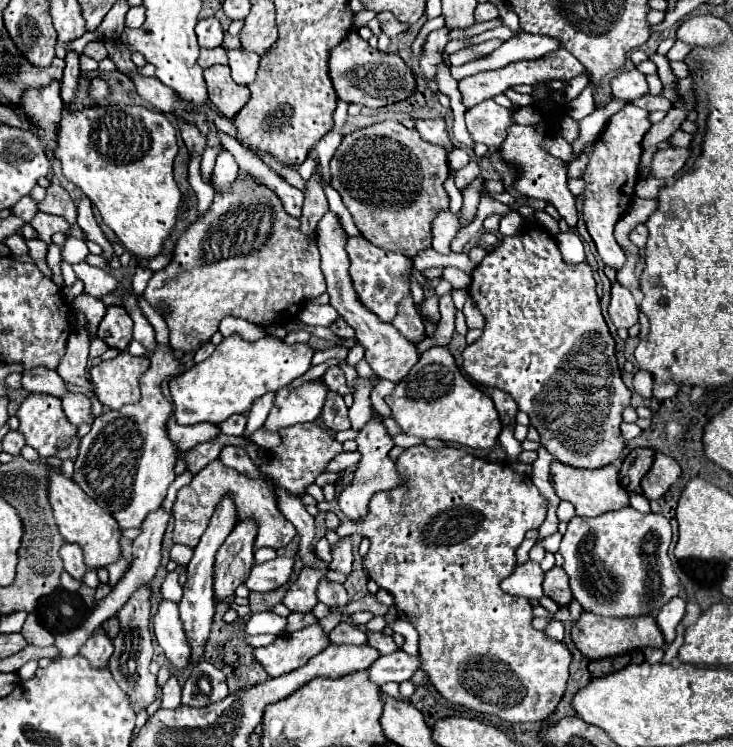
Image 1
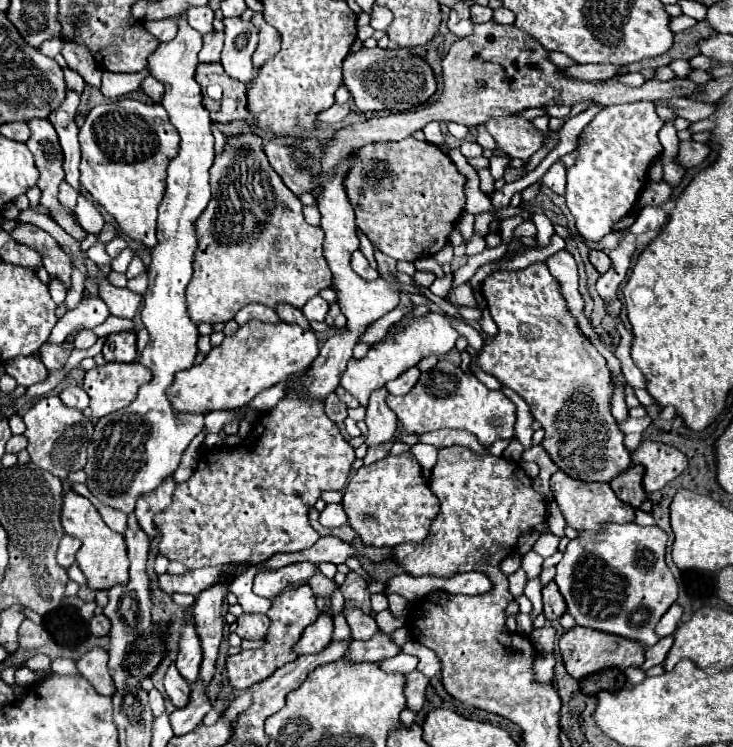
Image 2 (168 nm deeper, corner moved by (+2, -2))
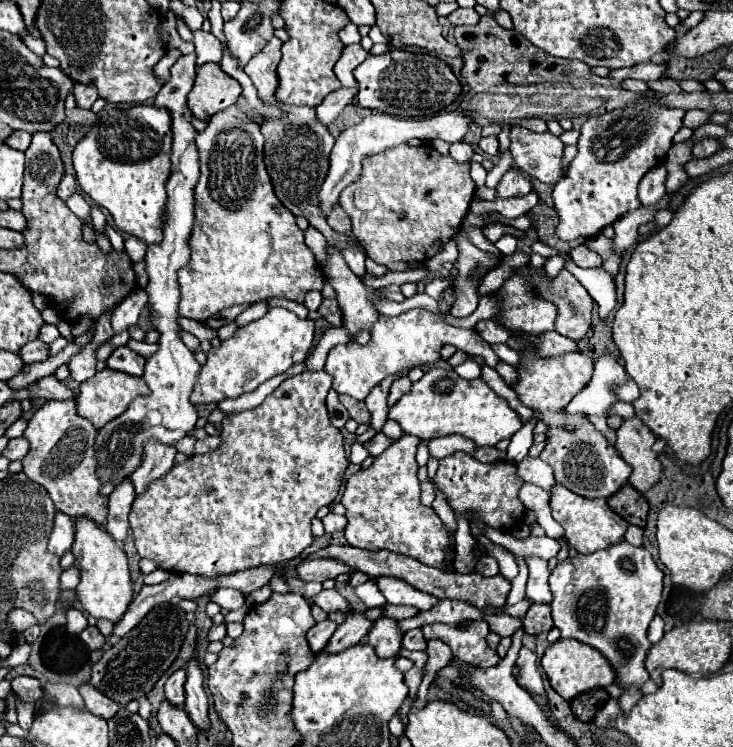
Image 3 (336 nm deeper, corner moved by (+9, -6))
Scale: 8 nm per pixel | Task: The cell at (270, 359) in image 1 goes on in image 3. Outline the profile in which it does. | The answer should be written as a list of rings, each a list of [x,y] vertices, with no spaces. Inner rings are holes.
[[[270,308],[266,312],[266,316],[238,328],[232,338],[224,340],[218,348],[212,348],[208,352],[208,362],[200,370],[200,376],[196,380],[190,402],[192,404],[208,404],[208,402],[218,404],[224,398],[238,398],[244,392],[256,390],[262,382],[274,378],[276,374],[286,372],[292,364],[306,360],[310,354],[310,348],[312,348],[312,340],[314,340],[314,320],[310,320],[310,318],[300,320],[294,312],[290,312],[286,308]]]

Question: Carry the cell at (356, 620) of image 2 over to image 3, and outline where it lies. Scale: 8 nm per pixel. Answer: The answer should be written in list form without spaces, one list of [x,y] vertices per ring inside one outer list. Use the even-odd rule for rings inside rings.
[[[322,590],[314,598],[314,604],[318,604],[324,612],[350,612],[348,602],[336,592],[336,590]]]

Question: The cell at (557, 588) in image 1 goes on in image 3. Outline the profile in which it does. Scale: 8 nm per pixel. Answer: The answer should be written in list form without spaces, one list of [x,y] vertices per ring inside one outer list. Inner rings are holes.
[[[532,604],[522,620],[524,624],[524,632],[538,636],[538,634],[546,634],[552,628],[552,612],[548,604]]]

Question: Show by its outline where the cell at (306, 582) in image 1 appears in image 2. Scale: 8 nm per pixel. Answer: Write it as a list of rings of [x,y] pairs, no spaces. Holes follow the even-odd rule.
[[[303,584],[299,588],[291,588],[291,590],[281,592],[273,600],[273,606],[267,612],[267,616],[271,620],[271,628],[269,628],[269,632],[265,636],[265,642],[267,644],[263,644],[263,648],[259,648],[259,650],[241,650],[239,654],[227,658],[227,674],[229,674],[229,680],[239,690],[245,690],[245,688],[253,686],[255,682],[261,682],[261,680],[269,678],[271,672],[275,672],[283,664],[293,662],[297,658],[293,654],[291,646],[299,640],[299,634],[303,632],[303,628],[309,626],[309,624],[313,624],[317,620],[315,596],[313,596],[311,588],[307,584]]]

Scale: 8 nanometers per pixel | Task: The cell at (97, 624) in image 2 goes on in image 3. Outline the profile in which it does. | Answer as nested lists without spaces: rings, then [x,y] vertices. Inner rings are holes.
[[[88,626],[88,628],[80,634],[80,638],[82,638],[82,642],[84,642],[90,650],[100,650],[100,648],[104,646],[104,642],[106,642],[106,638],[100,634],[100,630],[98,630],[96,626]]]

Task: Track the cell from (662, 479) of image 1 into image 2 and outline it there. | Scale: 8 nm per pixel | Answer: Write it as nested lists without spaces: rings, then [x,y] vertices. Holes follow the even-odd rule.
[[[641,442],[633,452],[633,464],[645,466],[643,488],[647,494],[653,494],[687,468],[687,456],[661,442]]]

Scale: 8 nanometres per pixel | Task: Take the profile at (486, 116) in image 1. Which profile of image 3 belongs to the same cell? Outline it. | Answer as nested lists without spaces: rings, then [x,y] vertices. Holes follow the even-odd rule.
[[[512,126],[510,150],[514,154],[514,164],[532,178],[544,184],[556,184],[566,176],[562,166],[564,144],[550,132],[536,134],[520,126]]]

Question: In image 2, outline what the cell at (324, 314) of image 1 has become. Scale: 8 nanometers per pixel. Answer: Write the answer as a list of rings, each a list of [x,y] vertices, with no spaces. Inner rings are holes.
[[[315,296],[315,298],[311,298],[311,300],[301,308],[301,312],[303,312],[303,316],[305,316],[309,322],[313,322],[313,320],[323,322],[325,316],[327,316],[327,308],[329,308],[329,304],[327,304],[321,296]]]

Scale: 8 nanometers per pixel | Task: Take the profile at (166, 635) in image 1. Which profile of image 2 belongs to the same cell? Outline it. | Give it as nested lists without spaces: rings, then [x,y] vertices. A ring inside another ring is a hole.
[[[173,662],[169,664],[169,670],[167,670],[167,674],[165,674],[163,684],[165,684],[167,696],[171,698],[171,702],[173,702],[175,706],[185,706],[185,704],[187,704],[191,688],[189,688],[187,680],[183,680],[183,676],[179,676],[179,672],[177,672],[177,668],[175,668]]]

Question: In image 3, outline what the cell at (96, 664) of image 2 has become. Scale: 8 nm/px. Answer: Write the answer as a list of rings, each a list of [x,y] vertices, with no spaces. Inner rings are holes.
[[[82,684],[80,686],[80,694],[84,698],[86,708],[94,714],[100,716],[104,720],[110,720],[112,716],[116,716],[116,712],[120,710],[120,704],[116,704],[114,700],[110,700],[108,696],[104,696],[102,692],[98,692],[96,688],[92,688],[90,684]]]

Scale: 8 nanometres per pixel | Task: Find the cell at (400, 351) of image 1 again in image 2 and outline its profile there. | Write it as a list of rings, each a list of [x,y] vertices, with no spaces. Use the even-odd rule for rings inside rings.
[[[415,366],[415,368],[409,368],[407,372],[403,372],[401,376],[397,376],[395,380],[391,380],[385,388],[389,390],[389,394],[405,394],[415,386],[417,378],[419,378],[419,368]]]

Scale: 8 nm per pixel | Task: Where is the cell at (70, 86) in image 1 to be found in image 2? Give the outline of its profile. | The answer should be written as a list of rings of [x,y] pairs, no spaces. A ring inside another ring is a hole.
[[[67,88],[65,102],[51,112],[49,120],[55,126],[59,134],[59,142],[63,148],[63,170],[65,170],[65,182],[69,182],[79,194],[81,194],[81,184],[79,184],[79,142],[77,142],[77,124],[75,124],[75,114],[79,106],[79,94],[71,88]]]

